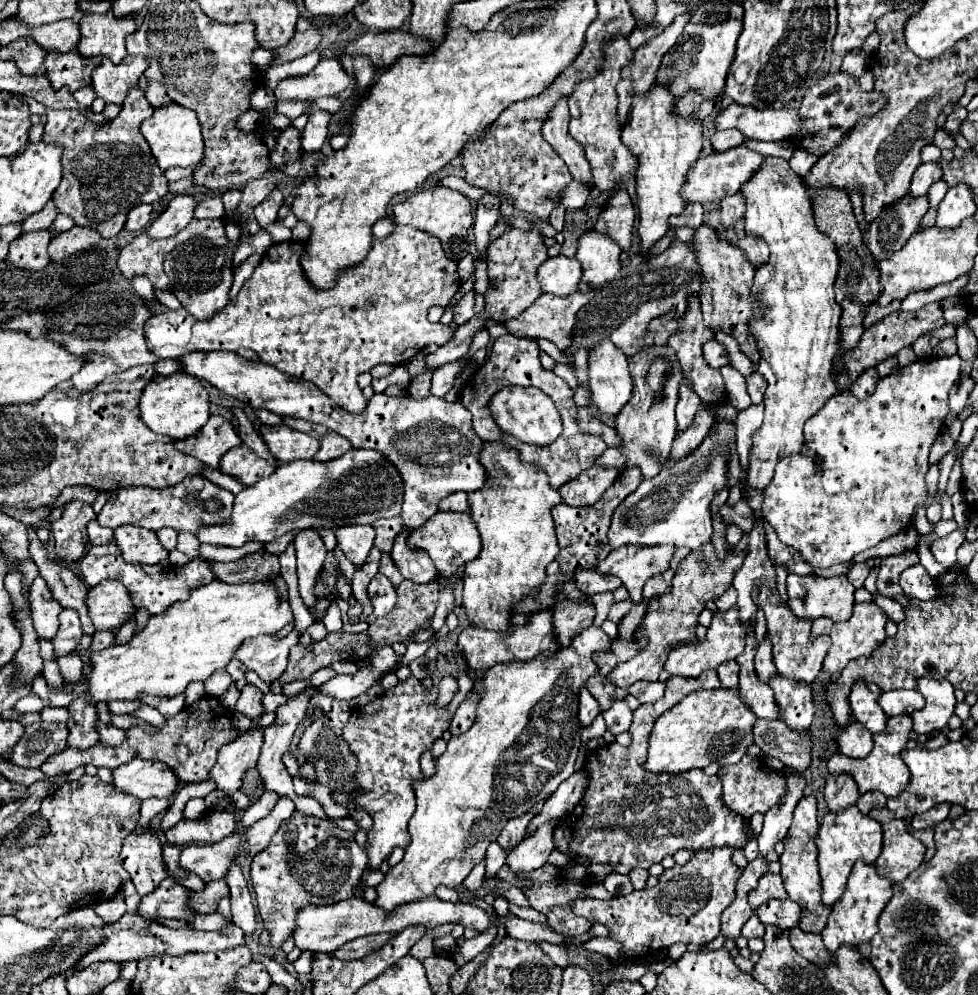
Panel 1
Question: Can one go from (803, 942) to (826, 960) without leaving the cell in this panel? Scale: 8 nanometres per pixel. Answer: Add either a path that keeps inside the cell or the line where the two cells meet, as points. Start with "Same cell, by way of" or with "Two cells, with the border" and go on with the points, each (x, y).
Same cell, by way of (808, 952)

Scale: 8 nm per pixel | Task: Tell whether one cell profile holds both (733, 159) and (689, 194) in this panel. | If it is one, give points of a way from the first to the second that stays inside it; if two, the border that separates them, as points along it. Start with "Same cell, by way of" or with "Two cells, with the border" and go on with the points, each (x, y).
Same cell, by way of (712, 169), (708, 182), (690, 189)

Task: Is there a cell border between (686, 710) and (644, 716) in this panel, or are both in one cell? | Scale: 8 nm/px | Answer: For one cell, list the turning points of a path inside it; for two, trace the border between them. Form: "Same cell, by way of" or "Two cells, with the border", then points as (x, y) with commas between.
Two cells, with the border (695, 692), (688, 694), (681, 702), (678, 702), (676, 706), (670, 708), (667, 712), (664, 712), (654, 722), (652, 731), (648, 736), (647, 756)

